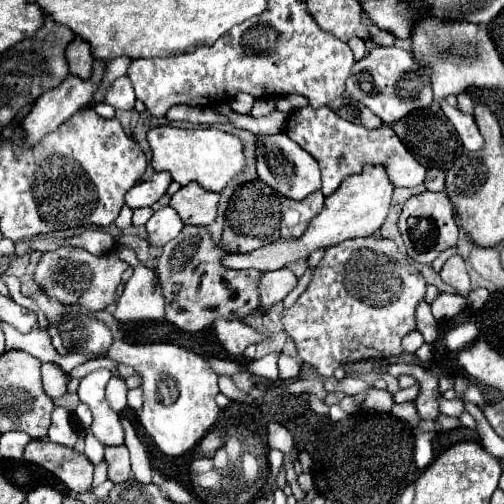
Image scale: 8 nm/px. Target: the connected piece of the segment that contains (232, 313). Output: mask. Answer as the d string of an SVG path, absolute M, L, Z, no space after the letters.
M187 225L163 247L157 265L157 279L165 297L165 319L181 331L203 331L217 317L237 317L257 309L259 271L231 271L221 267L225 253L211 241L205 227Z

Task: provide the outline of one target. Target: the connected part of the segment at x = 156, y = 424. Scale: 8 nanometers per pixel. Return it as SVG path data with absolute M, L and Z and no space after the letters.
M113 341L101 357L109 357L119 365L129 365L143 377L143 409L139 419L147 435L153 437L165 455L175 457L187 453L219 417L219 407L215 403L219 395L217 373L209 367L205 357L171 343L133 345L127 341Z

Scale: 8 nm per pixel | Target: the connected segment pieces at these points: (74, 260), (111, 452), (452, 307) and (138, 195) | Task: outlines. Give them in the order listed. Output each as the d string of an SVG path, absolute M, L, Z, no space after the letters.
M67 247L67 249L57 249L57 251L49 251L43 253L43 257L39 259L39 265L35 269L35 283L41 287L41 291L49 297L55 297L57 301L65 303L65 305L81 305L89 311L101 311L105 307L109 307L111 303L115 303L115 291L121 283L121 275L129 265L125 261L121 261L113 251L95 257L91 253L87 253L85 249L75 249L75 247Z
M107 447L105 449L105 461L109 465L109 479L113 483L129 479L131 463L129 463L127 447Z
M441 293L441 295L433 301L431 309L433 309L433 317L435 317L437 321L445 321L445 319L455 317L465 305L467 305L467 299L465 299L465 297L457 295L457 293L453 293L453 295Z
M155 173L149 181L141 181L135 187L129 189L125 203L131 209L141 209L141 207L151 207L169 187L171 175L169 173Z

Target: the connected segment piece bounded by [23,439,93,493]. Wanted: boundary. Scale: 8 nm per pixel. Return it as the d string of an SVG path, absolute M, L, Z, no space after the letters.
M31 439L25 445L23 459L51 471L75 493L91 489L93 465L83 453L77 453L71 447L51 443L49 439Z

